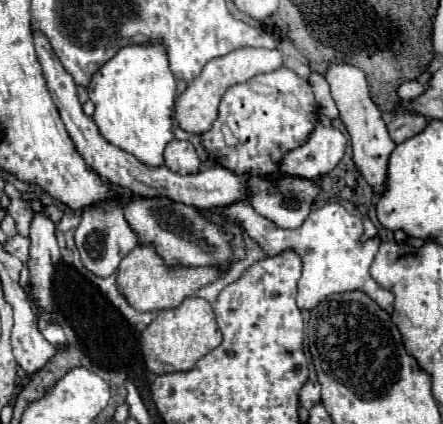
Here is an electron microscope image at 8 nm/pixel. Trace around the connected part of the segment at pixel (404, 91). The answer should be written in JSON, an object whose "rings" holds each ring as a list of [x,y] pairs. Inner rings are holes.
{"rings":[[[407,81],[399,87],[399,97],[403,99],[403,103],[409,103],[409,101],[417,99],[425,89],[427,89],[427,85],[423,85],[419,81]]]}

